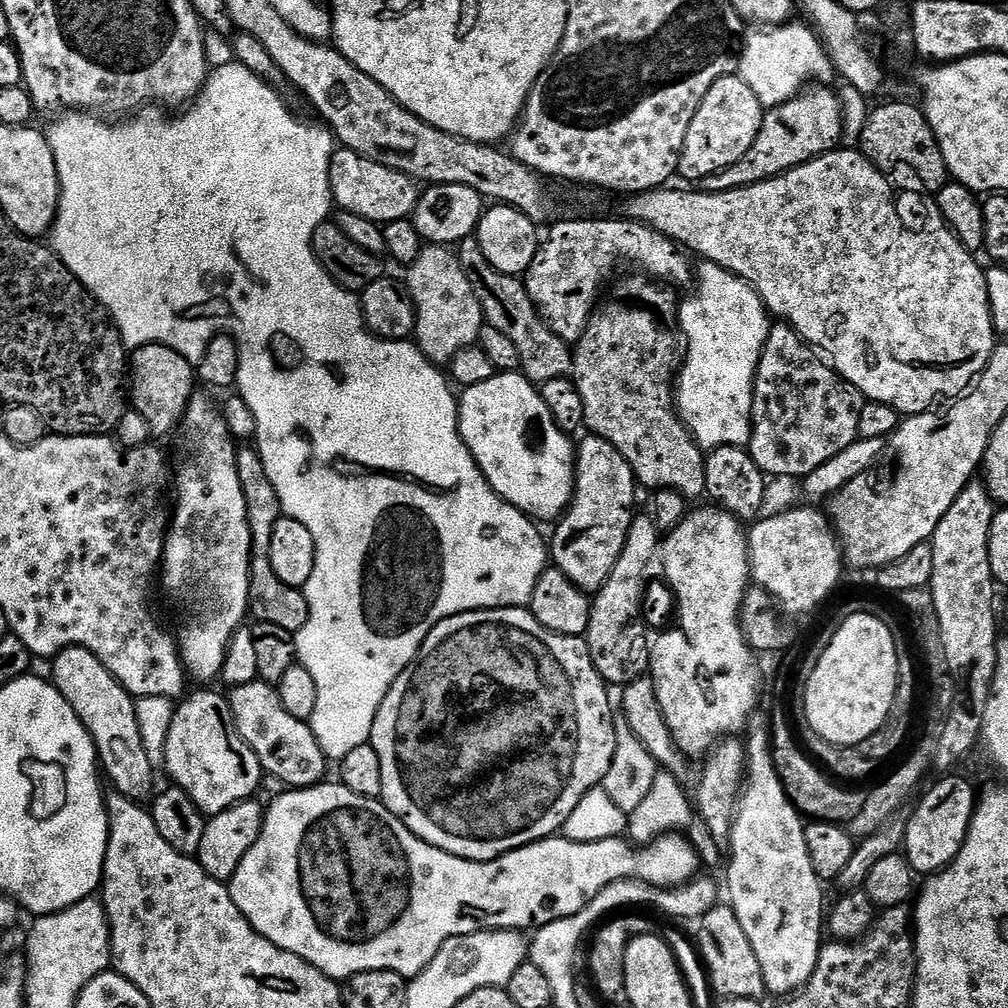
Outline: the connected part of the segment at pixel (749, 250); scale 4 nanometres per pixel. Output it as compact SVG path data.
M833 150L809 164L798 166L794 170L776 176L773 180L764 180L749 188L739 188L729 192L675 192L672 186L663 190L637 192L629 195L627 219L635 220L637 224L647 224L664 236L675 240L681 249L689 253L697 252L701 261L717 264L742 277L747 284L760 296L764 307L777 321L787 322L797 336L813 349L825 352L823 355L830 361L831 367L840 373L843 379L852 385L861 397L882 402L895 412L905 417L917 416L919 412L930 412L937 407L939 400L951 401L968 391L976 377L988 365L988 359L998 343L996 327L992 325L992 311L986 290L985 269L980 268L977 257L968 252L958 242L958 238L948 231L946 222L935 203L928 204L923 195L918 192L901 192L894 194L894 189L888 179L864 157L859 150L840 152Z

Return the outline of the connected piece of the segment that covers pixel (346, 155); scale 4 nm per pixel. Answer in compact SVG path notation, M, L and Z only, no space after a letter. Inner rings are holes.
M340 146L333 151L330 162L330 190L335 207L339 211L358 214L361 218L370 218L370 222L383 226L395 220L409 219L416 208L416 203L420 201L422 188L406 173L394 170L390 166L382 166L379 160L371 160L354 150Z

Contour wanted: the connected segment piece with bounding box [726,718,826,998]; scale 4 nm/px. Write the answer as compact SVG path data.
M759 718L753 719L746 729L747 736L746 779L738 801L736 819L732 822L732 861L728 864L726 896L729 896L727 899L734 914L738 914L738 922L742 922L742 930L746 930L746 938L750 938L750 946L754 946L754 955L762 966L765 989L769 993L773 992L776 998L784 998L799 992L814 974L822 947L820 928L822 932L822 925L826 920L826 904L824 908L824 892L820 889L822 881L806 850L806 824L784 793L784 787L776 773L772 761L770 732L765 721L763 724Z

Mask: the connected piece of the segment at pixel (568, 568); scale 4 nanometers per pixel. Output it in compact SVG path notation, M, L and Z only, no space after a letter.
M588 434L585 437L576 448L576 487L572 502L568 505L568 511L559 517L552 540L550 536L550 560L562 574L566 574L566 578L570 578L570 582L574 582L574 586L578 586L583 592L595 594L610 578L626 546L628 531L634 519L632 507L636 504L638 481L626 458L622 458L622 454L618 454L618 450L610 446L610 442L606 442L601 436Z

